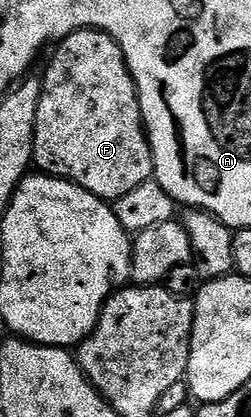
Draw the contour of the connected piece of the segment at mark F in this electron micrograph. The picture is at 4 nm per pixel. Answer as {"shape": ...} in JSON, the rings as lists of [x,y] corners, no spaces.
{"shape":[[[98,28],[71,32],[54,45],[53,51],[47,73],[41,76],[43,93],[37,106],[34,167],[40,173],[73,182],[97,198],[114,202],[121,198],[121,194],[129,194],[129,190],[155,175],[155,159],[147,140],[147,129],[143,126],[135,79],[127,69],[127,60],[119,43]]]}

